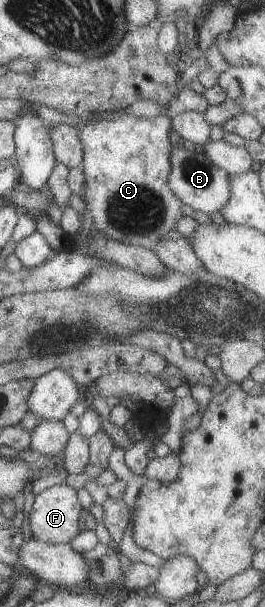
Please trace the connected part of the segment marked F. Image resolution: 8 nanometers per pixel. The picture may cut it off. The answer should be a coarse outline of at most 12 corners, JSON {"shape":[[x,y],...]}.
{"shape":[[61,483],[34,497],[32,538],[51,545],[76,536],[76,490]]}

